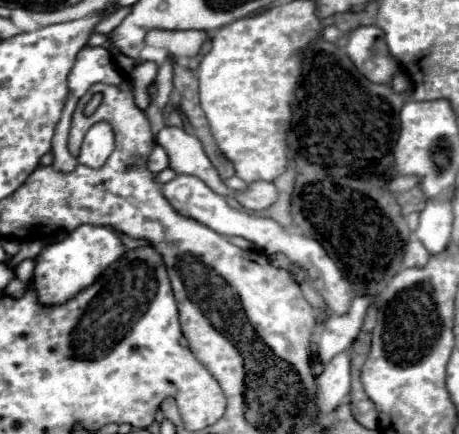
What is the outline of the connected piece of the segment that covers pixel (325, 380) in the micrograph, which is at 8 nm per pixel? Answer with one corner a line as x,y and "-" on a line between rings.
339,352
323,370
321,376
317,376
317,406
321,416
333,412
339,404
343,404
349,398
351,392
351,354

